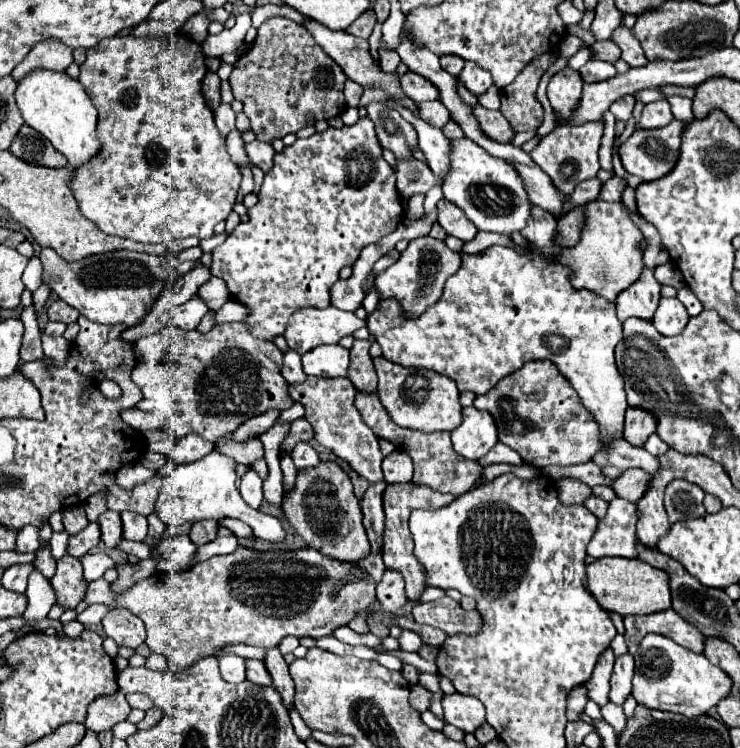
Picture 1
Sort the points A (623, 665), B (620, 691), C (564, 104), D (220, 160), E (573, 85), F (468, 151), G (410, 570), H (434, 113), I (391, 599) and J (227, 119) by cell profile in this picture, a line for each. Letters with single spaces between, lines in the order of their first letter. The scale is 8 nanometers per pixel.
A B
C E
D
F
G
H
I
J

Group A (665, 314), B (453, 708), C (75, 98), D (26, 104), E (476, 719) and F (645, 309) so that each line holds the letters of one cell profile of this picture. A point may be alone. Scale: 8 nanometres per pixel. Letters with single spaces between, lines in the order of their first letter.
A
B E
C D
F

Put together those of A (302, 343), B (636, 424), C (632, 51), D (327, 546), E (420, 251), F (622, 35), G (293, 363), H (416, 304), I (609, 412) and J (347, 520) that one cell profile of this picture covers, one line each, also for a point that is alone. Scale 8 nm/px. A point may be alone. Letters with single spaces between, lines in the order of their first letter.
A
B
C F
D J
E H
G
I

